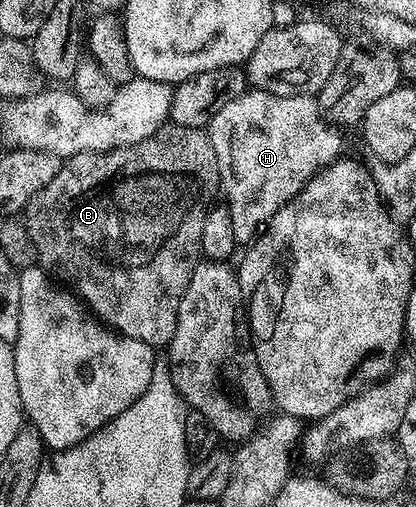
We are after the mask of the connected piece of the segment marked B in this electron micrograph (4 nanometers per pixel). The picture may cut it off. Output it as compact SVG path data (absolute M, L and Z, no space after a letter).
M169 123L158 129L150 138L137 144L112 148L109 152L83 152L67 157L61 163L58 174L54 174L54 178L50 178L50 182L46 182L46 186L35 189L27 197L22 208L22 223L36 247L39 267L55 277L57 281L65 280L65 282L60 282L67 285L107 327L119 332L121 336L138 338L138 342L146 342L154 350L160 350L174 338L174 330L178 322L178 306L182 302L184 291L197 264L202 259L201 240L206 227L204 211L208 208L208 199L218 192L220 187L218 158L214 154L214 146L210 142L207 131L202 128Z

